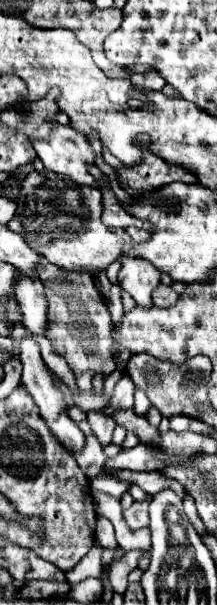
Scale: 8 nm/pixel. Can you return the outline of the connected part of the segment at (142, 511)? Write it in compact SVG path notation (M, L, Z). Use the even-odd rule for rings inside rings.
M150 496L142 502L134 502L128 510L124 510L124 520L132 530L148 526L148 504L150 504Z

